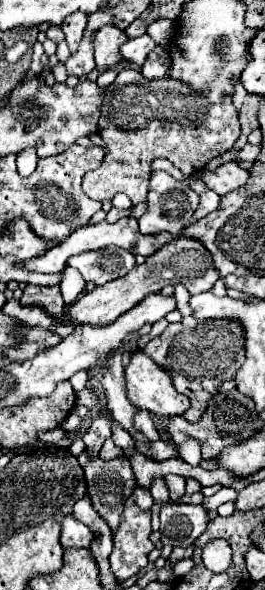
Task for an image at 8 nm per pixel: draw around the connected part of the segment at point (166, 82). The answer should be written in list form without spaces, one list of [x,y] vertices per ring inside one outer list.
[[[122,70],[116,76],[116,80],[104,88],[98,134],[102,136],[106,144],[106,156],[100,168],[84,176],[82,188],[86,196],[98,202],[106,202],[106,200],[112,200],[116,194],[124,192],[132,200],[132,204],[140,204],[146,200],[150,174],[152,174],[152,162],[156,158],[170,160],[182,174],[190,176],[202,170],[212,158],[218,158],[232,148],[232,144],[240,136],[240,122],[230,98],[224,98],[224,102],[210,106],[206,104],[202,96],[198,96],[186,84],[170,80],[168,76],[158,80],[148,80],[138,70]]]

